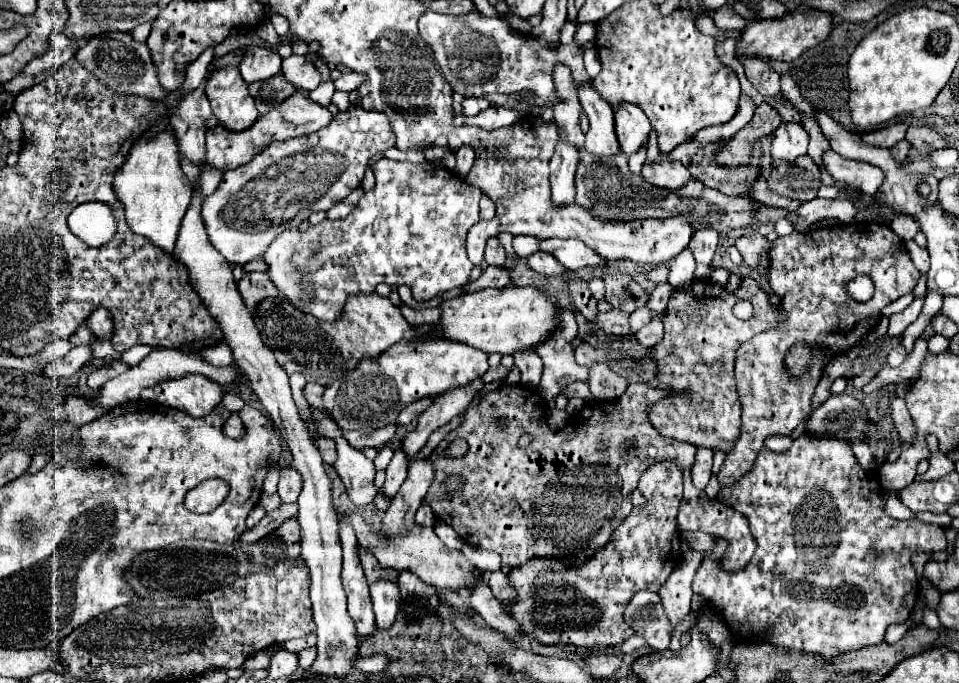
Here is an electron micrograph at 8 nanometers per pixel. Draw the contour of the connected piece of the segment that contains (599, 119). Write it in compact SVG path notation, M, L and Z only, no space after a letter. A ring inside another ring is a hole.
M582 83L578 91L580 105L590 119L590 129L586 133L586 151L598 157L618 155L620 145L616 143L612 107L608 107L608 103L592 89L592 83Z

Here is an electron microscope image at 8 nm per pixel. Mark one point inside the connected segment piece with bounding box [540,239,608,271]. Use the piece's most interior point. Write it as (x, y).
(575, 255)

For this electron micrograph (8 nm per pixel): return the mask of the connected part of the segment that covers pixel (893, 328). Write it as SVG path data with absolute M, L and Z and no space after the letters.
M914 299L914 303L912 303L910 307L906 307L906 309L900 311L900 313L894 313L894 315L890 317L888 335L892 335L892 337L902 335L904 329L906 329L912 321L916 321L916 315L922 311L922 303L924 303L924 301L916 301L916 299Z

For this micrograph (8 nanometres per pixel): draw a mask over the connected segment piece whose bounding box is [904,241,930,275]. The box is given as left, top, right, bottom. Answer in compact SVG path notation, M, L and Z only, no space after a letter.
M908 241L908 243L904 243L904 245L906 245L906 251L910 253L910 257L912 257L914 265L918 267L918 271L920 271L922 275L926 275L926 273L928 273L928 269L930 269L928 251L926 251L926 249L922 249L922 247L918 247L914 241Z

